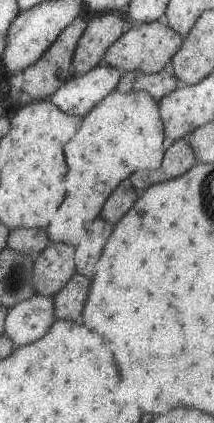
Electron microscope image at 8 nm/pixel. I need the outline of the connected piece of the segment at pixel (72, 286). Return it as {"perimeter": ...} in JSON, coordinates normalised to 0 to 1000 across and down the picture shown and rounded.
{"perimeter":[[[346,645],[308,671],[243,702],[262,754],[374,766],[383,723],[416,688],[421,660]]]}

